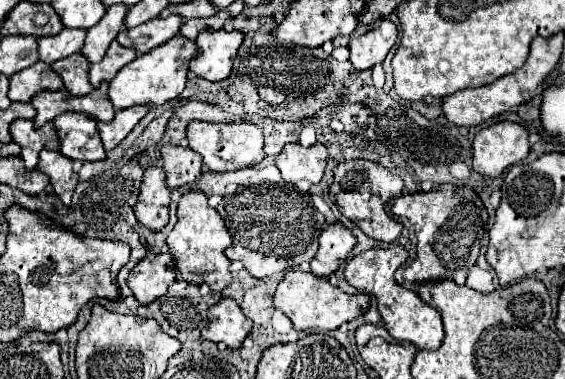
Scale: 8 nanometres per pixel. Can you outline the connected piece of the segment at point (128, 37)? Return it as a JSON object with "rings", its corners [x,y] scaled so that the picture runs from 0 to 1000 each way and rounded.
{"rings":[[[297,42],[297,47],[269,47],[241,74],[216,74],[209,90],[209,111],[219,127],[237,127],[244,142],[258,142],[269,127],[308,100],[322,69],[326,47]]]}

